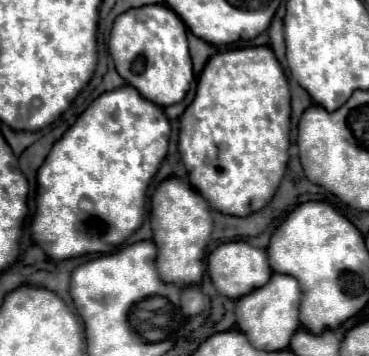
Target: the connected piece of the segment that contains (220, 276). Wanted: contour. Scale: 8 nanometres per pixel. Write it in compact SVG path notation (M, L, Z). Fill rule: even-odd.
M230 241L218 245L210 255L208 255L208 273L210 279L220 295L226 295L230 299L240 299L254 289L262 287L268 283L272 277L272 269L268 267L268 255L264 249L256 249L246 241Z

